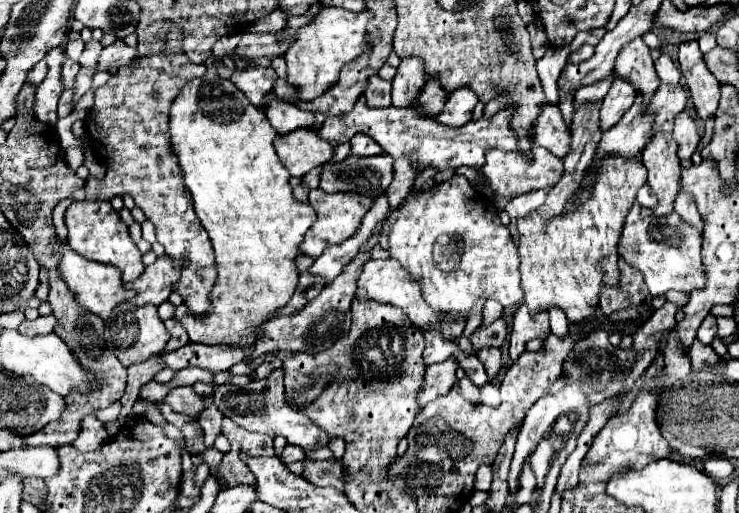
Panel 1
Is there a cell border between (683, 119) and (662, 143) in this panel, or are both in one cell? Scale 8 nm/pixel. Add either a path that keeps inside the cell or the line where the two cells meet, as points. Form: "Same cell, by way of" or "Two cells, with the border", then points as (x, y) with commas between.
Two cells, with the border (671, 131), (674, 140), (678, 143), (679, 148), (677, 151), (677, 155), (678, 158), (681, 159)

